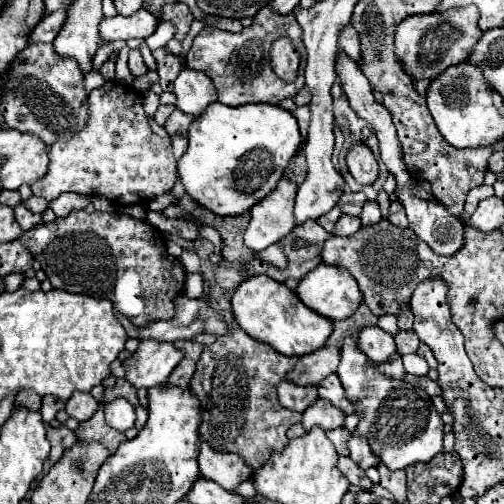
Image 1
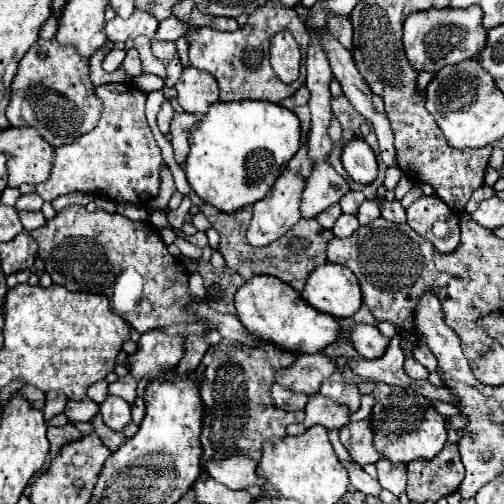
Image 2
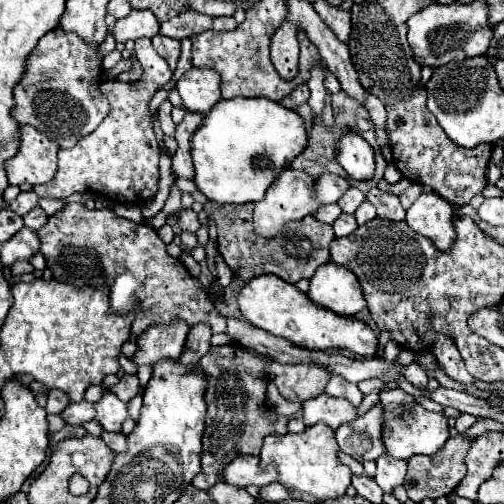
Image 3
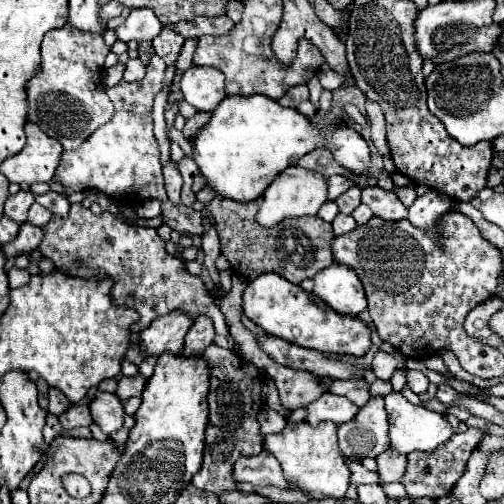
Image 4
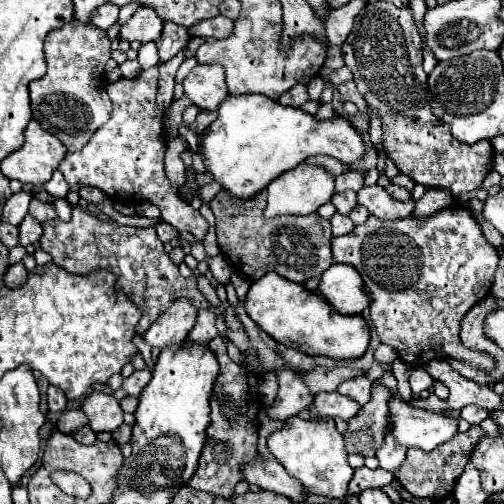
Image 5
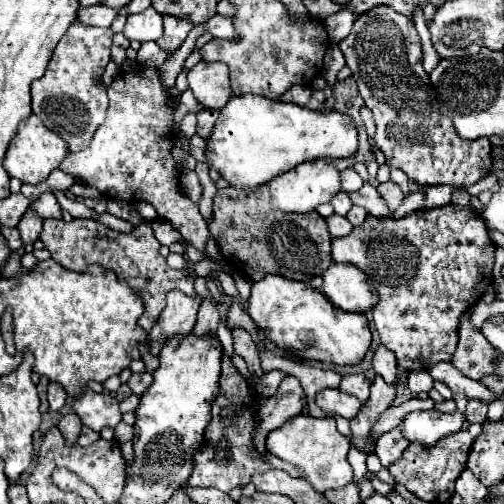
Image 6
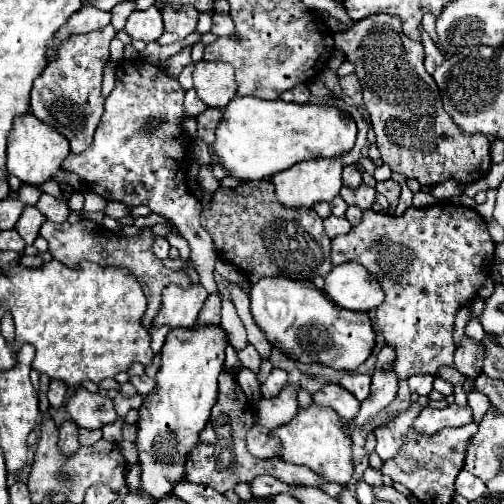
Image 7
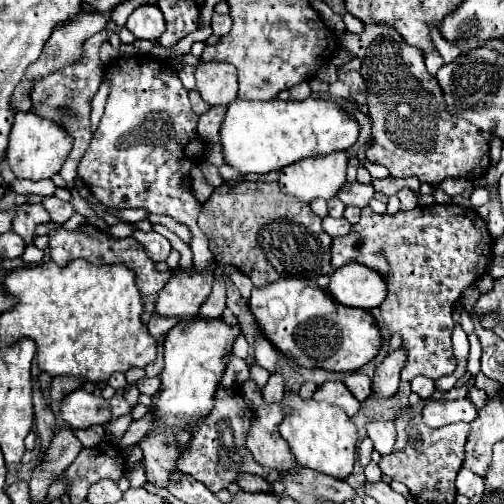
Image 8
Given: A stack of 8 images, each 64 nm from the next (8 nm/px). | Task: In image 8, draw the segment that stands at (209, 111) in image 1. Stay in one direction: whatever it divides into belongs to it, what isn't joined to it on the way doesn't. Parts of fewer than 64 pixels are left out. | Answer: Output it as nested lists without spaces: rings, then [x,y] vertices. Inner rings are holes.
[[[240,100],[228,104],[226,118],[220,128],[220,144],[224,162],[240,174],[268,174],[282,170],[308,156],[326,156],[332,152],[346,152],[356,144],[358,122],[340,110],[330,100]]]

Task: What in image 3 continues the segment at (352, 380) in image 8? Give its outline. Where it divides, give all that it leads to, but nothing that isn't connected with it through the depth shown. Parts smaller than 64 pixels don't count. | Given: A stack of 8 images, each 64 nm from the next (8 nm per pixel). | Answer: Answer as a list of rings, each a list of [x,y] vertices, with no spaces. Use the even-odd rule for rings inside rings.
[[[334,374],[334,376],[330,378],[330,382],[326,384],[326,394],[328,394],[328,396],[336,396],[336,398],[346,398],[354,408],[358,408],[360,402],[362,402],[362,398],[364,398],[364,394],[358,390],[356,384],[344,380],[344,378],[338,376],[338,374]]]

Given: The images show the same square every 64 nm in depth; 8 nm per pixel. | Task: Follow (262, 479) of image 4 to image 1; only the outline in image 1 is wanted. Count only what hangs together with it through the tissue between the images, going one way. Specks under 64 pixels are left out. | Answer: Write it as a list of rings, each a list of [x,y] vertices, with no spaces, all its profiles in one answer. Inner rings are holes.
[[[200,438],[198,466],[200,476],[214,480],[226,490],[234,490],[240,482],[244,482],[252,474],[252,470],[244,464],[244,460],[240,460],[240,456],[232,452],[218,452],[202,438]]]

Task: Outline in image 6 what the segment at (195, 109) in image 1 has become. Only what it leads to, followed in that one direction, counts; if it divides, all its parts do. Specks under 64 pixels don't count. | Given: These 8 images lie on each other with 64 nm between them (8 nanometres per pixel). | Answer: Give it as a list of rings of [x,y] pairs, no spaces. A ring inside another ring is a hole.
[[[198,62],[188,72],[188,86],[194,98],[210,110],[220,110],[232,96],[228,66],[222,62]]]

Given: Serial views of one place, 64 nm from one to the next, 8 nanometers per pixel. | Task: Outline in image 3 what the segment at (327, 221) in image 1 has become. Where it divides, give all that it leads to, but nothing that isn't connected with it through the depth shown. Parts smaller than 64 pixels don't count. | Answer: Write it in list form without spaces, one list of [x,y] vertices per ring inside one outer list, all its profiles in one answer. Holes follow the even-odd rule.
[[[328,204],[328,206],[324,206],[324,208],[318,208],[318,212],[316,212],[314,216],[316,216],[320,222],[324,222],[324,224],[332,224],[340,214],[342,214],[342,210],[340,210],[338,204]]]

